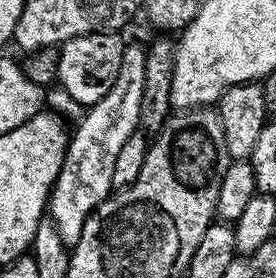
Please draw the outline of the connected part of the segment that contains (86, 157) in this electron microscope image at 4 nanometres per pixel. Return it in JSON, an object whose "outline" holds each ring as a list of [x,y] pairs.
{"outline":[[[126,45],[115,83],[102,100],[85,108],[84,114],[77,120],[78,128],[75,131],[73,128],[69,136],[64,165],[50,192],[48,204],[48,217],[56,225],[56,233],[67,249],[73,249],[76,241],[80,241],[84,221],[88,221],[88,217],[112,193],[112,168],[116,165],[116,157],[124,141],[139,130],[145,64],[146,47]]]}

